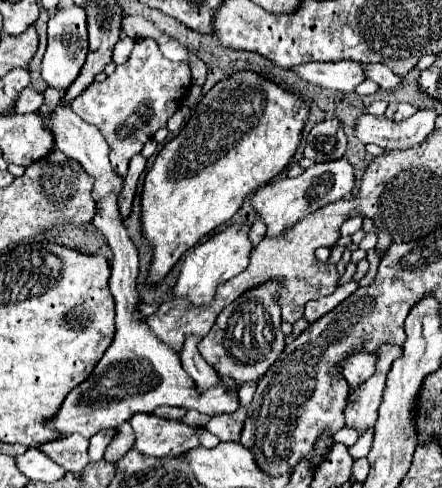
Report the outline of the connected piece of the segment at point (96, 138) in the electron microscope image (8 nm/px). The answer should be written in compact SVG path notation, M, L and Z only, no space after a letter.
M58 104L56 112L46 122L56 138L56 148L66 154L66 158L72 158L94 178L94 190L92 198L96 200L98 214L94 216L94 226L106 236L114 260L112 260L112 276L110 276L110 292L116 300L116 334L110 344L110 348L104 352L102 360L96 364L94 372L86 382L76 386L64 400L58 414L50 420L50 428L58 430L62 436L70 434L82 434L84 438L92 438L96 432L104 428L118 428L122 422L130 420L138 412L152 412L156 406L178 406L186 410L198 410L206 416L216 414L232 414L240 406L238 394L232 394L224 382L218 382L218 386L212 386L210 390L200 392L198 386L194 386L194 380L182 370L180 356L170 350L164 342L158 342L154 334L150 334L148 326L142 326L142 316L138 312L140 296L136 290L140 266L138 266L138 250L132 244L124 220L118 214L118 194L122 192L122 178L114 174L110 160L108 160L108 144L102 138L102 134L82 122L78 114L70 110L68 104Z

